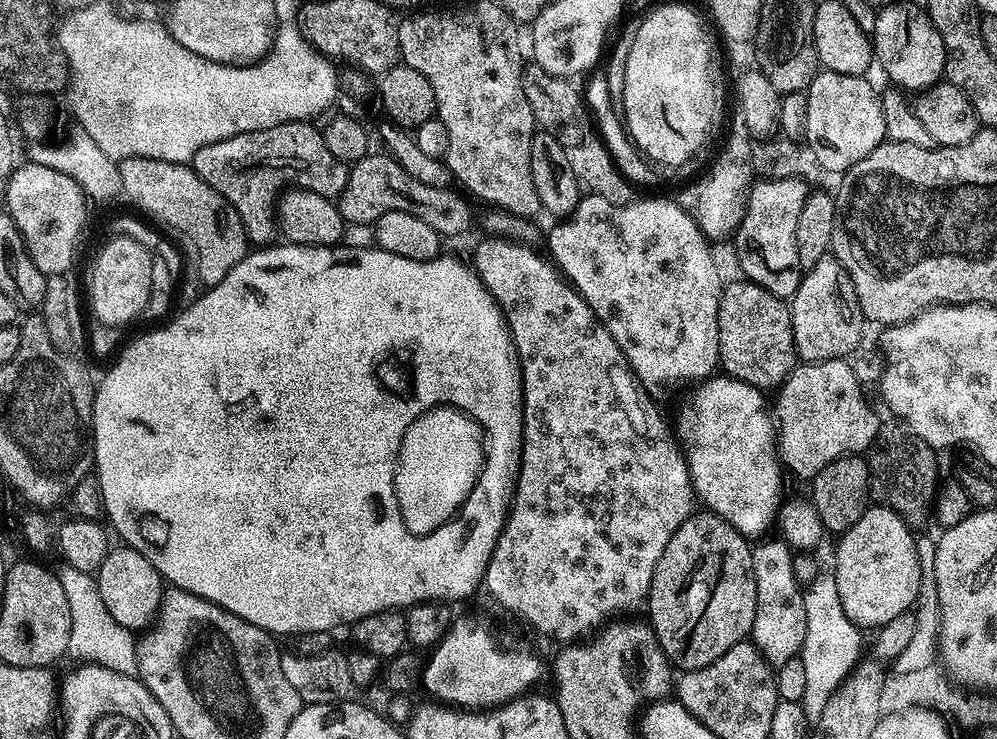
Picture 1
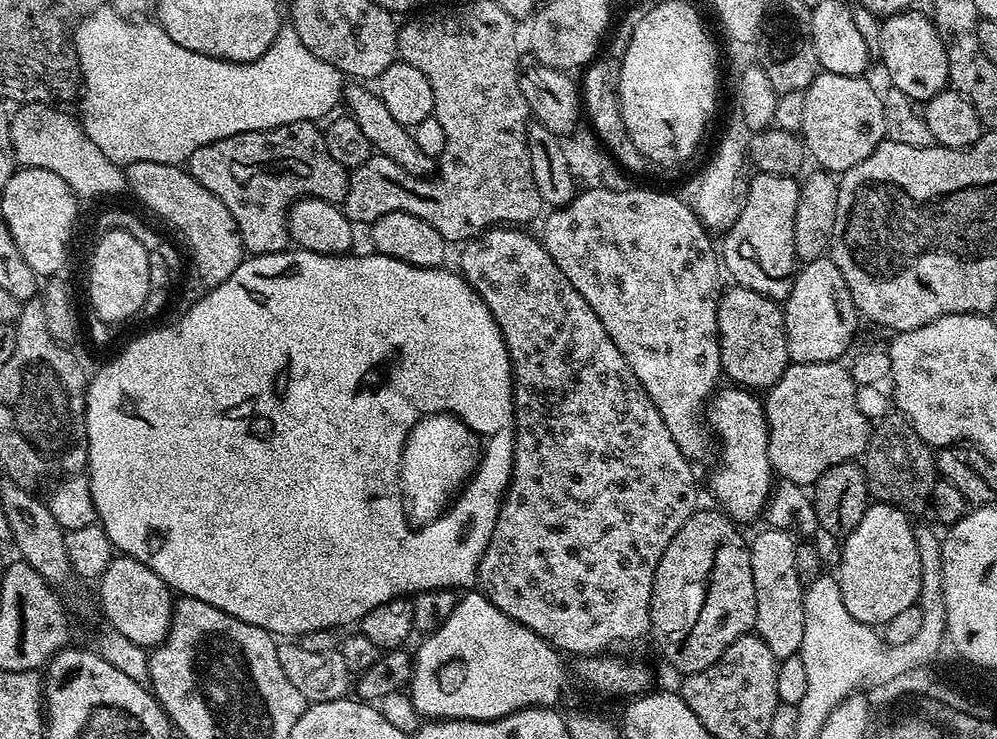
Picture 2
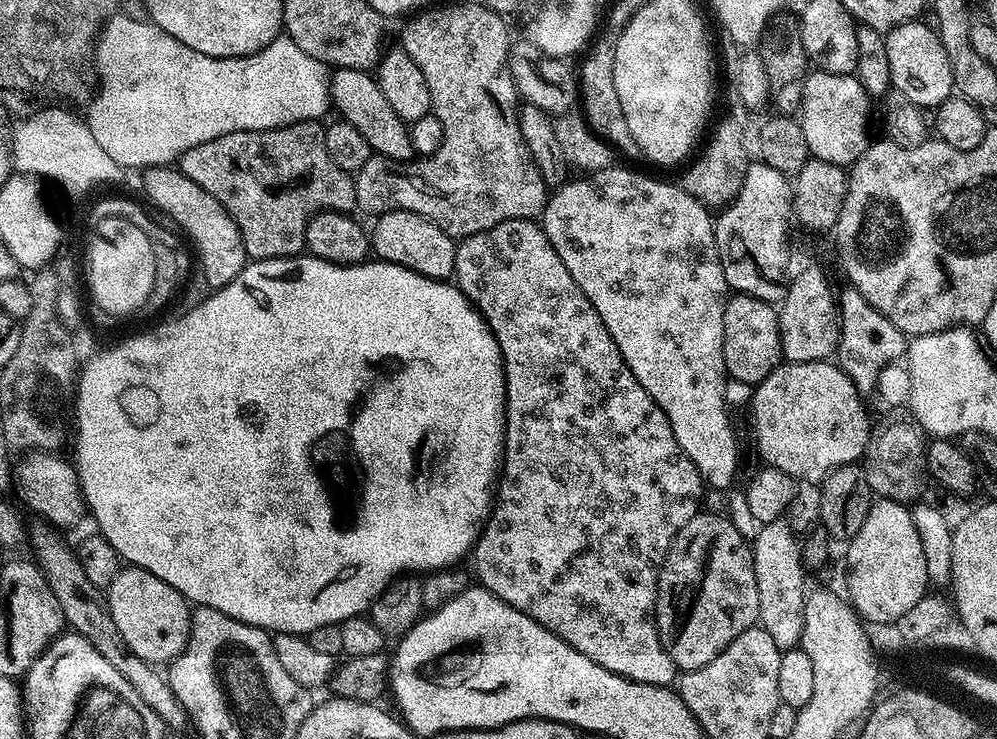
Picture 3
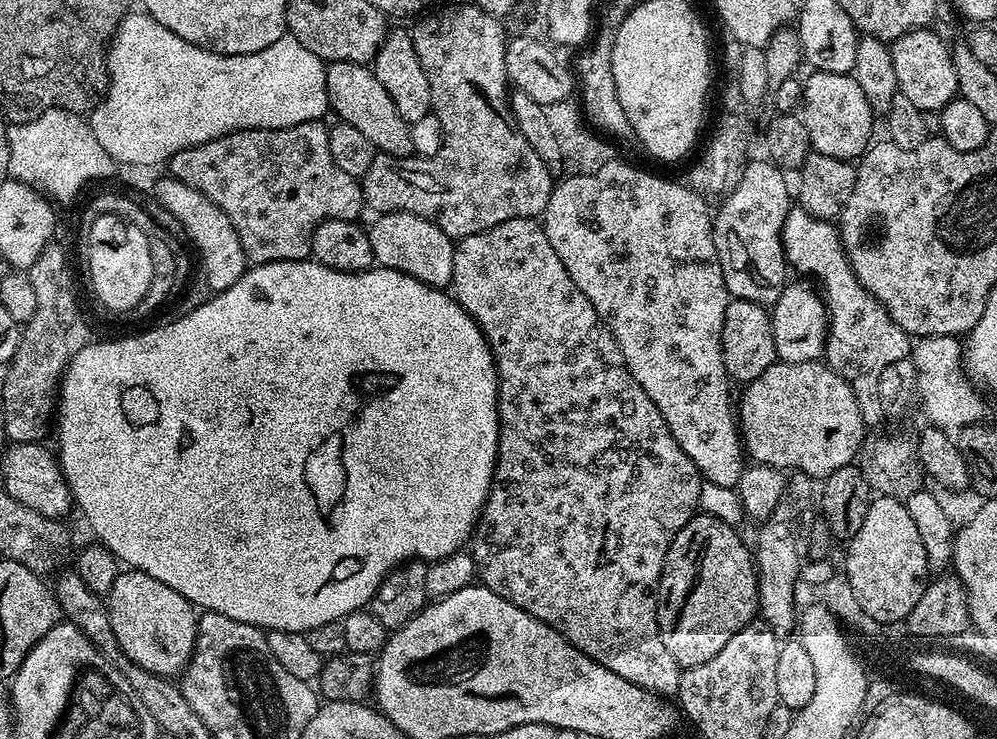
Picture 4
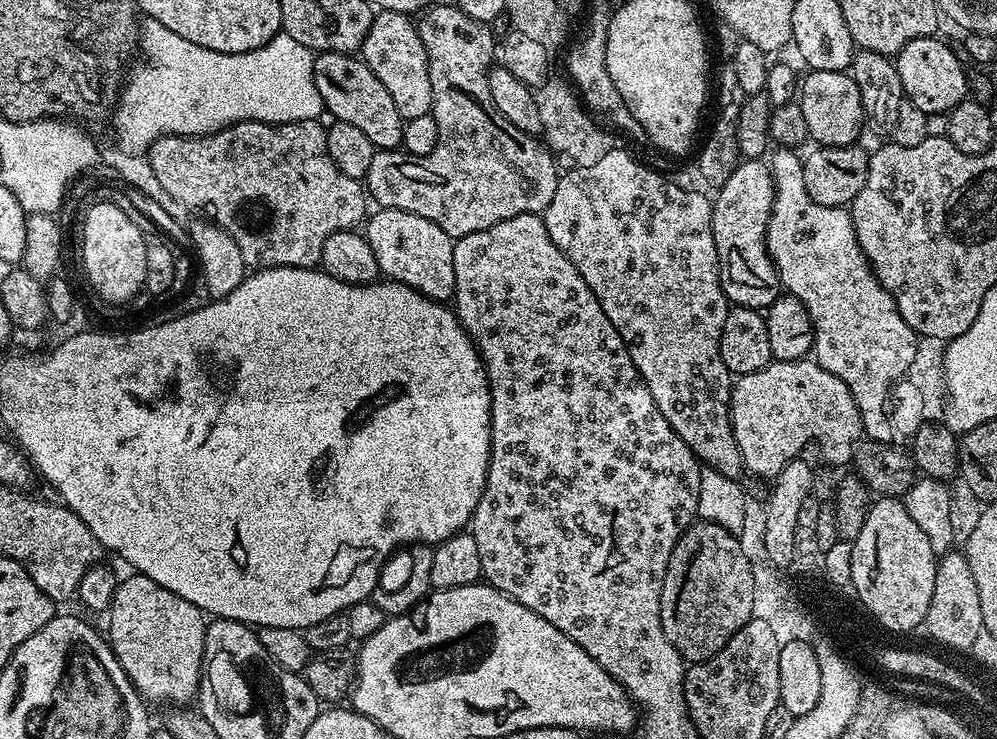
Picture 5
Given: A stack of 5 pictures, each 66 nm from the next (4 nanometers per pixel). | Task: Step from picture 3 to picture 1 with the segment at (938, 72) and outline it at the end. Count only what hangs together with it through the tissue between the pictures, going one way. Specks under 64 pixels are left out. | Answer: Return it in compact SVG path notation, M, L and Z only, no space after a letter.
M888 4L885 8L881 7L876 13L870 39L875 59L884 67L885 74L892 79L889 81L895 87L916 94L941 83L946 66L946 46L942 46L942 34L938 34L932 19L921 5L920 8L916 4Z

